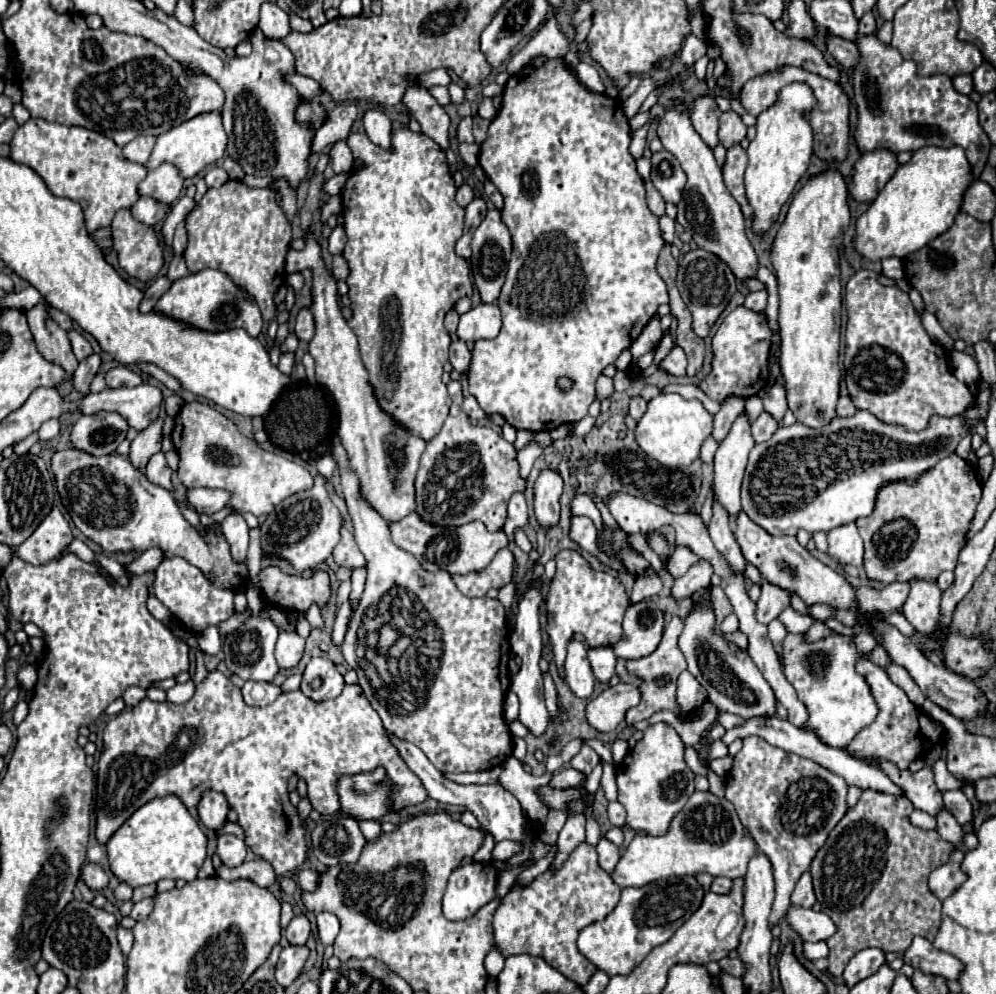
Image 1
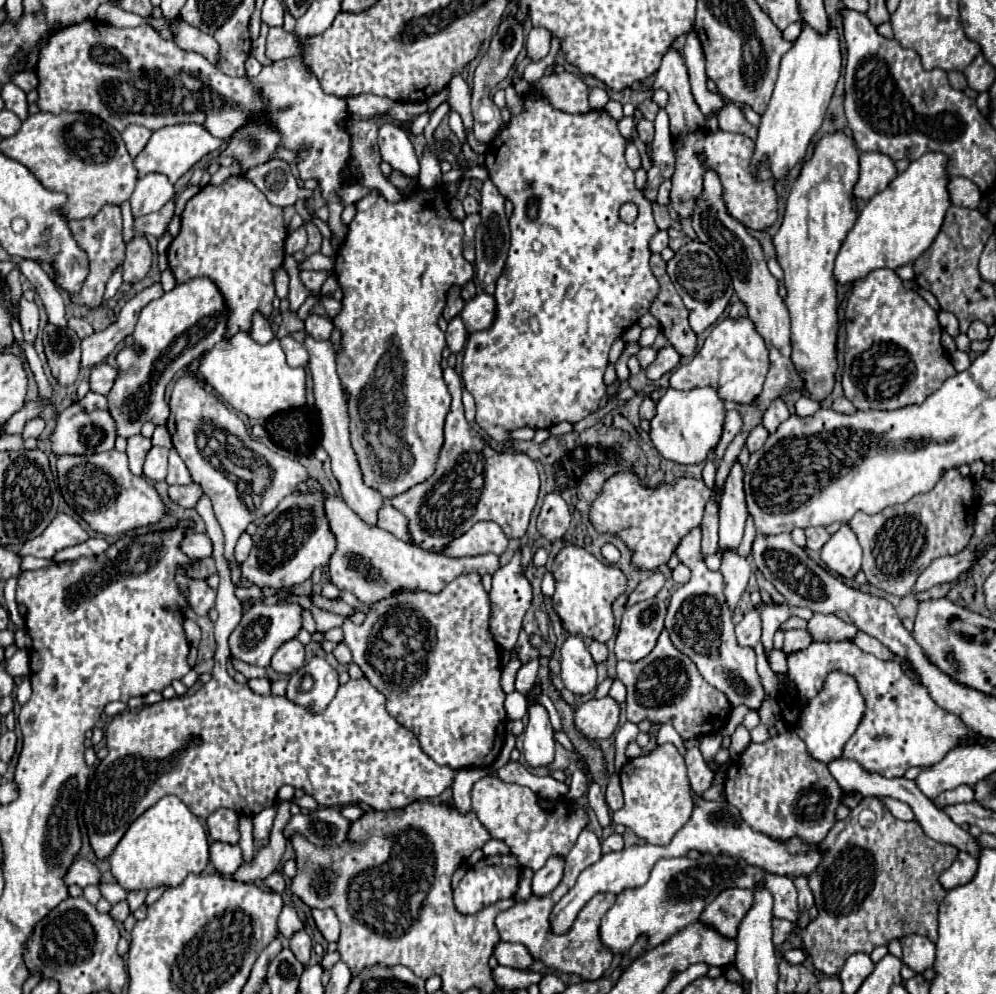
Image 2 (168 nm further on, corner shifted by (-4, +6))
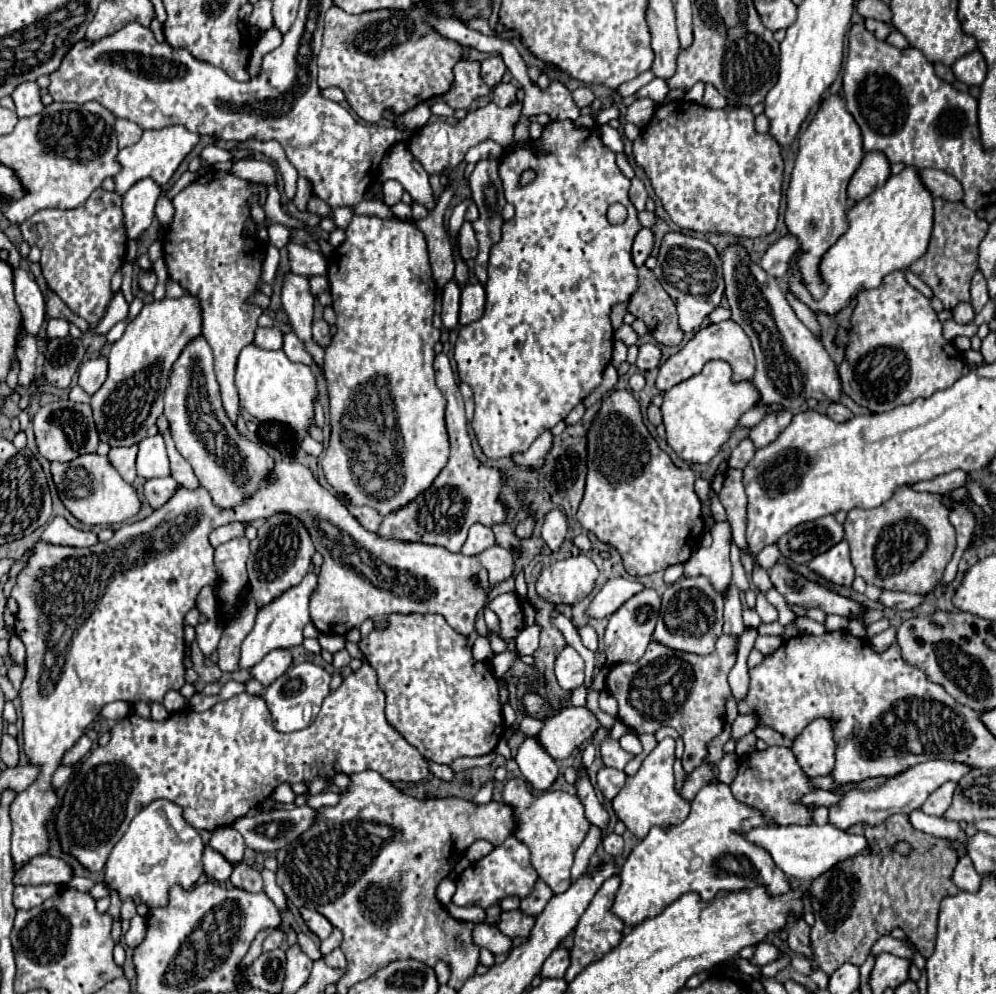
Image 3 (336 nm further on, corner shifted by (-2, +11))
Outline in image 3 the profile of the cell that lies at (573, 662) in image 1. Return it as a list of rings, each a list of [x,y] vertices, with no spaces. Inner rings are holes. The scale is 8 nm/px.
[[[564,647],[556,657],[554,673],[562,689],[578,689],[584,683],[584,661],[572,647]]]

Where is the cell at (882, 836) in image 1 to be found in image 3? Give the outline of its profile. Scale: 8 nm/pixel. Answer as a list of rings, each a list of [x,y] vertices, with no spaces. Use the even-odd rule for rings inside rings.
[[[892,815],[878,827],[856,825],[848,831],[866,835],[872,853],[844,861],[810,883],[816,917],[812,927],[814,963],[826,975],[832,975],[844,963],[860,967],[874,941],[890,935],[896,927],[900,927],[922,957],[928,959],[934,951],[940,901],[958,893],[958,887],[952,883],[958,855],[950,849],[950,841],[916,831],[910,825],[908,815]],[[896,841],[908,841],[914,851],[908,857],[892,853],[890,845]]]

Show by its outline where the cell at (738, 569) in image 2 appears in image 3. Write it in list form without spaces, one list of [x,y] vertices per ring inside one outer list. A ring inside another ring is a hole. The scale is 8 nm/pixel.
[[[730,585],[730,589],[726,591],[724,627],[722,627],[722,633],[724,633],[724,635],[740,637],[744,631],[746,631],[746,625],[744,625],[744,621],[742,621],[742,607],[740,607],[738,589],[736,589],[734,585]]]

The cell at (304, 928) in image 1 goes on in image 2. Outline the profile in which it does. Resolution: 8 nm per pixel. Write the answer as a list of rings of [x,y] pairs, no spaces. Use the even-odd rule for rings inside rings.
[[[298,930],[292,938],[290,938],[290,950],[296,954],[296,958],[306,966],[310,960],[310,952],[312,952],[312,938],[306,934],[306,930]]]

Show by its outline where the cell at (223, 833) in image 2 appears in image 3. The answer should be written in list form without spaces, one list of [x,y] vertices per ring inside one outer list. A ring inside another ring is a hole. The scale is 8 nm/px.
[[[216,827],[212,831],[210,847],[214,851],[220,851],[220,855],[224,855],[228,859],[228,863],[232,863],[232,865],[242,863],[244,851],[246,851],[242,835],[232,827]]]

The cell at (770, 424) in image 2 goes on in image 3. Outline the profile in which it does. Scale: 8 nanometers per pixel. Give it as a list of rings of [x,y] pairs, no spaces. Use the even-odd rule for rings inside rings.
[[[778,411],[778,413],[768,413],[760,425],[752,427],[750,431],[750,439],[754,443],[756,449],[762,449],[766,445],[770,445],[792,421],[792,413],[790,411]]]

